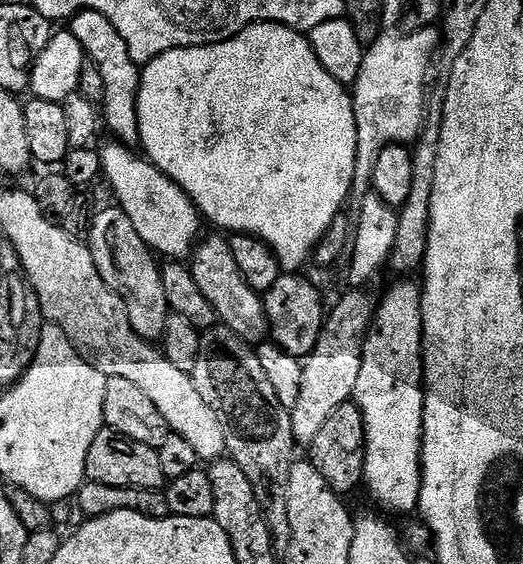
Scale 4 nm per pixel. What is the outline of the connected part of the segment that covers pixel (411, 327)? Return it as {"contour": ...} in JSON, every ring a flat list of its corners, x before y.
{"contour":[[402,278,399,284,394,284,386,292,383,300,379,299,376,304,376,311,372,321,372,327,364,342,364,354,360,362,360,376,356,378,356,390,352,397,352,403,358,407,363,418,364,438,366,439,366,457,364,458,364,481,365,491,374,495,374,500,382,508,390,512,414,512,418,506,420,486,422,485,422,419,424,418,424,398,426,390,422,378,422,290,413,279]]}

